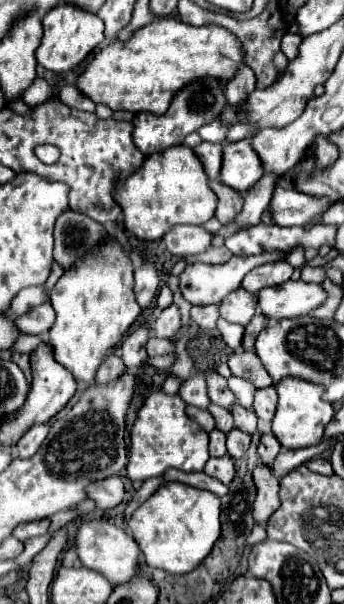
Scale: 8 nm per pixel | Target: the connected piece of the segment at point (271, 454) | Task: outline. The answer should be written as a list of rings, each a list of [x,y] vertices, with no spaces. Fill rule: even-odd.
[[[261,433],[261,439],[257,443],[257,453],[261,455],[261,459],[271,465],[279,451],[281,447],[279,447],[279,441],[273,437],[273,433]]]

